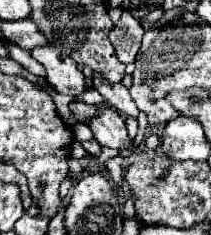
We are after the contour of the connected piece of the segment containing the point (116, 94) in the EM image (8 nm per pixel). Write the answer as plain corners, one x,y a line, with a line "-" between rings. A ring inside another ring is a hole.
94,73
94,89
112,105
116,107
120,113
128,115
128,117
138,117
138,107
134,105
128,89
122,83
106,83
102,81
102,77
98,77

